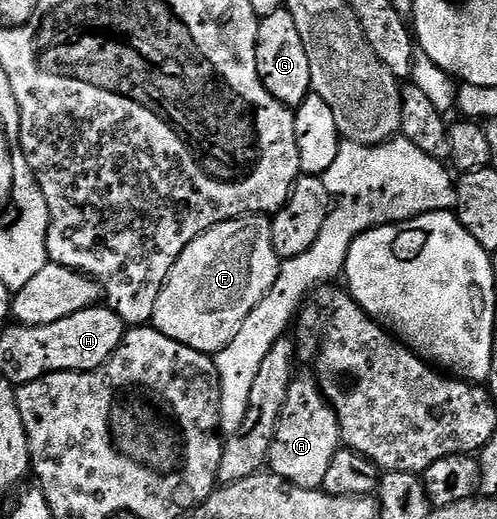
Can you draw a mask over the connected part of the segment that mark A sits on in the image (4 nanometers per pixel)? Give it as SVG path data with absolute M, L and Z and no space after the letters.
M298 375L287 390L287 402L283 402L283 414L271 442L267 461L268 471L279 478L304 488L321 488L331 458L343 447L341 427L335 410L321 392L321 386L312 375Z

